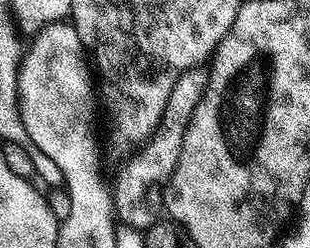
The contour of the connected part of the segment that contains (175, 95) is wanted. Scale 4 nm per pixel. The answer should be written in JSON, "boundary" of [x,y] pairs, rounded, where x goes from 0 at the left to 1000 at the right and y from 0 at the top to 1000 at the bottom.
{"boundary":[[[652,270],[594,286],[594,302],[568,319],[568,351],[555,351],[555,383],[542,383],[542,431],[529,431],[529,464],[506,520],[455,589],[461,601],[384,690],[381,718],[365,718],[368,867],[390,903],[468,931],[487,923],[526,871],[535,746],[561,702],[581,641],[581,593],[594,593],[594,544],[671,351],[674,319],[674,290]]]}

